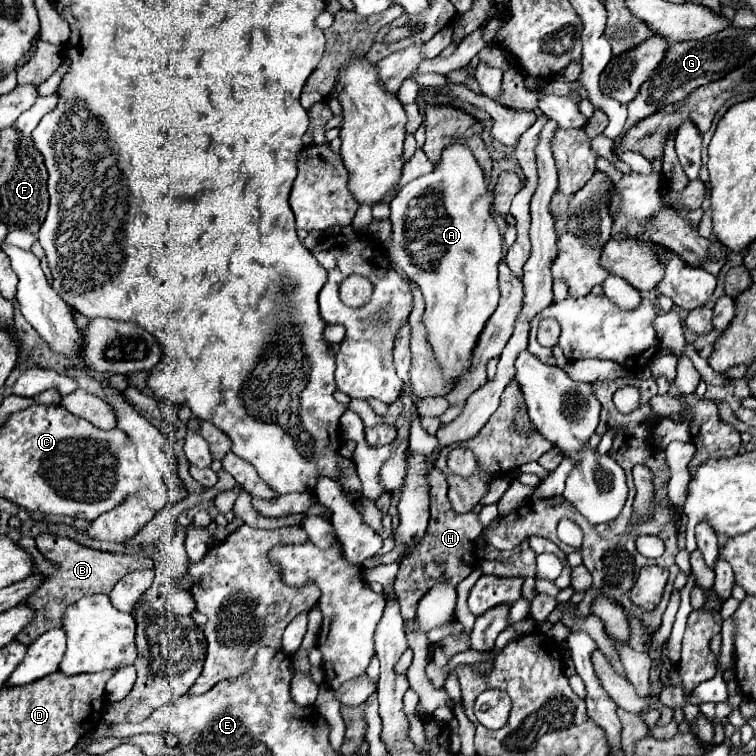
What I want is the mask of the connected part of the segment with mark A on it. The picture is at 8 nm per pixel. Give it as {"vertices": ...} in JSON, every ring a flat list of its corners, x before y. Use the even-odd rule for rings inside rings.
{"vertices":[[452,142,444,148,440,162,432,172,408,182,390,204,390,222,392,222,392,240,386,246,390,260,394,260,408,278,418,284,426,300,424,324,428,330,428,342,436,352,436,360,444,370,444,378,458,382,460,374,468,370,472,348,476,346,476,336,484,330,486,320,498,306,498,264,504,260,504,244,496,220,492,216,496,192,488,186,488,180,478,166,474,154,460,142],[430,192,440,192,440,206,430,206,418,218,410,218,408,210,412,198,430,196]]}

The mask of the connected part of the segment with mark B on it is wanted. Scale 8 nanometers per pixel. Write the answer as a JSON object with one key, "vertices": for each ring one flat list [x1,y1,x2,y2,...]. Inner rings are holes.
{"vertices":[[52,532,38,534,36,536,36,546,48,560,56,562,60,568,58,568,56,574,44,576,42,586,26,600,36,610,36,618,16,638,18,642,24,642,24,644,32,644,46,630,62,626,62,618,64,618,66,608,70,604,74,604,76,600,80,600,82,594,110,594,110,590,116,586,116,582,122,580,126,574,130,574,134,570,144,570,146,566,154,568,154,560,152,558,126,554,126,552,94,550,94,548,88,548,84,544,74,542,68,536,52,534]]}

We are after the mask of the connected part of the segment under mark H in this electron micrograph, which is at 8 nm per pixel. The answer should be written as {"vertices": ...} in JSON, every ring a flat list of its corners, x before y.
{"vertices":[[436,466,430,468,426,480,430,486,430,522,428,522,424,538,418,544,414,544,410,548,410,552,404,556,404,560,400,562,400,570,398,570,398,576,394,582,396,598,398,598,404,620,414,618,418,600,436,582,458,584,474,570,476,562,466,560,466,558,468,558,468,554,472,554,474,540,482,534,482,524,478,520,478,514,468,512,468,514,456,516,456,512,452,512,452,506,448,504,448,498,446,498,448,482,446,482,446,476,442,474,440,468,436,468]]}

